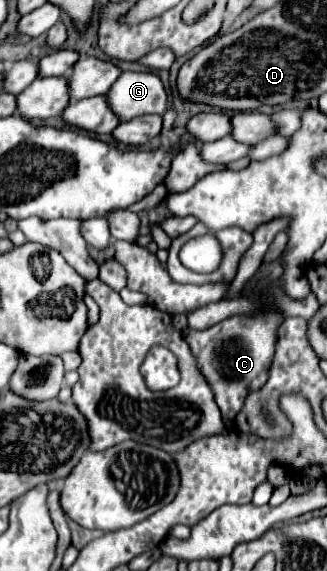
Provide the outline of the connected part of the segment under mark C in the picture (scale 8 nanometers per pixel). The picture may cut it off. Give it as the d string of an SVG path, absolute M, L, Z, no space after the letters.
M266 311L256 317L230 317L206 331L192 331L192 335L186 337L198 359L198 367L202 367L202 373L212 387L216 405L220 407L226 425L234 423L246 393L250 389L264 387L272 363L278 323L282 323L282 315L276 311Z

